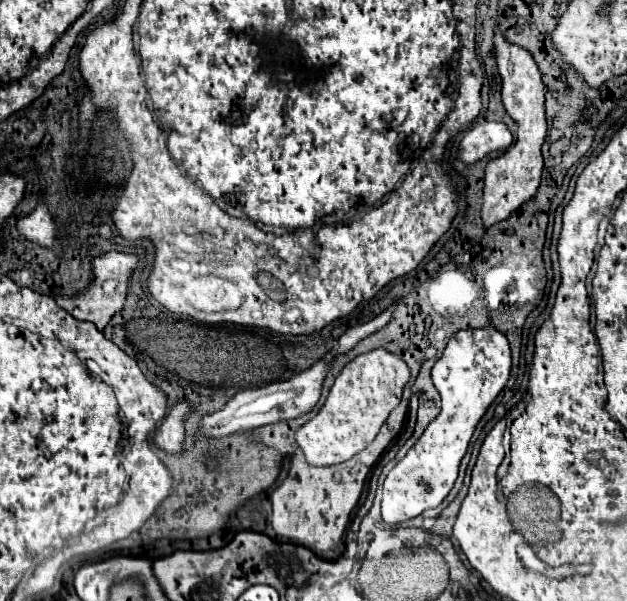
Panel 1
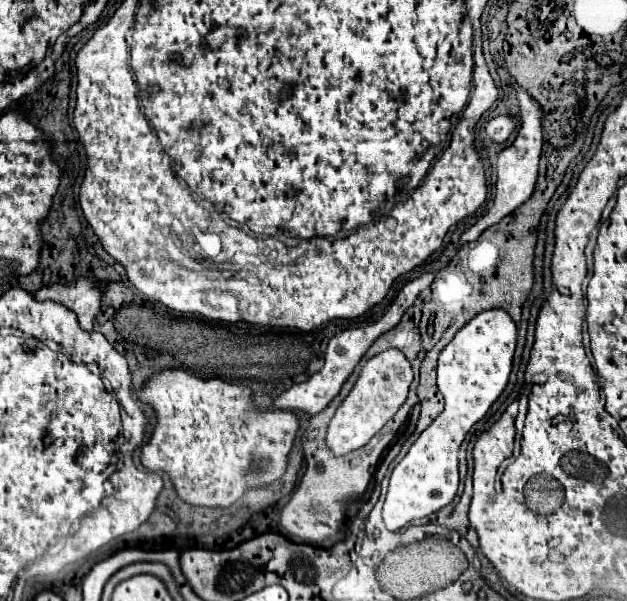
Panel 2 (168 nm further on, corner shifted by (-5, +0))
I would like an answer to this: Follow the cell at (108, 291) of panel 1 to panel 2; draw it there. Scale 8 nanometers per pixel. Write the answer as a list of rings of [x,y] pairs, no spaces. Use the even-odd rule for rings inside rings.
[[[79,279],[75,285],[51,285],[43,287],[33,295],[37,301],[55,301],[69,311],[75,311],[79,327],[83,331],[93,329],[95,315],[99,311],[99,303],[103,297],[103,287],[89,281],[89,279]]]

